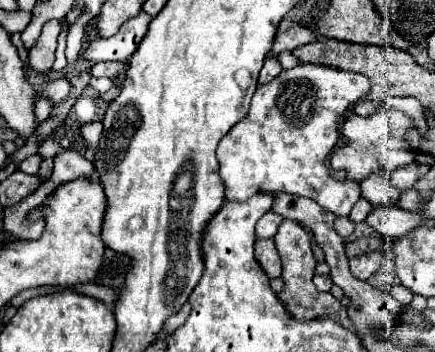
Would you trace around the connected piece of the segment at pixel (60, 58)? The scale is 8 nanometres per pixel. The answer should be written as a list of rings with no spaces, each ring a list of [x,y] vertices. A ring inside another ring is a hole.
[[[62,25],[61,33],[58,37],[57,49],[55,52],[55,61],[52,67],[52,69],[55,71],[60,71],[67,65],[65,49],[66,49],[66,39],[68,33],[69,33],[69,27]]]

